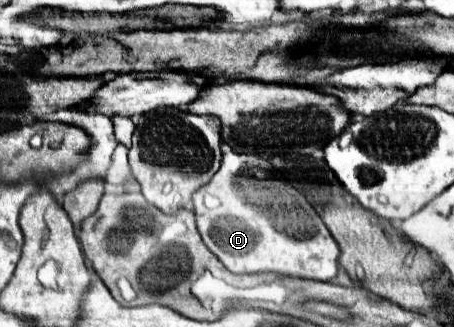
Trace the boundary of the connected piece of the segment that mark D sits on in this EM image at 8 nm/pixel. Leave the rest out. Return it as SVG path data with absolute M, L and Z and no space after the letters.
M224 153L222 167L212 177L210 183L200 187L194 193L194 213L198 231L206 243L206 247L230 269L232 273L276 273L298 279L314 279L314 281L330 281L338 273L338 257L340 249L328 227L316 213L314 219L308 221L308 231L300 231L298 235L288 233L262 233L264 227L272 225L270 217L256 203L246 201L240 193L238 177L242 173L240 153Z

